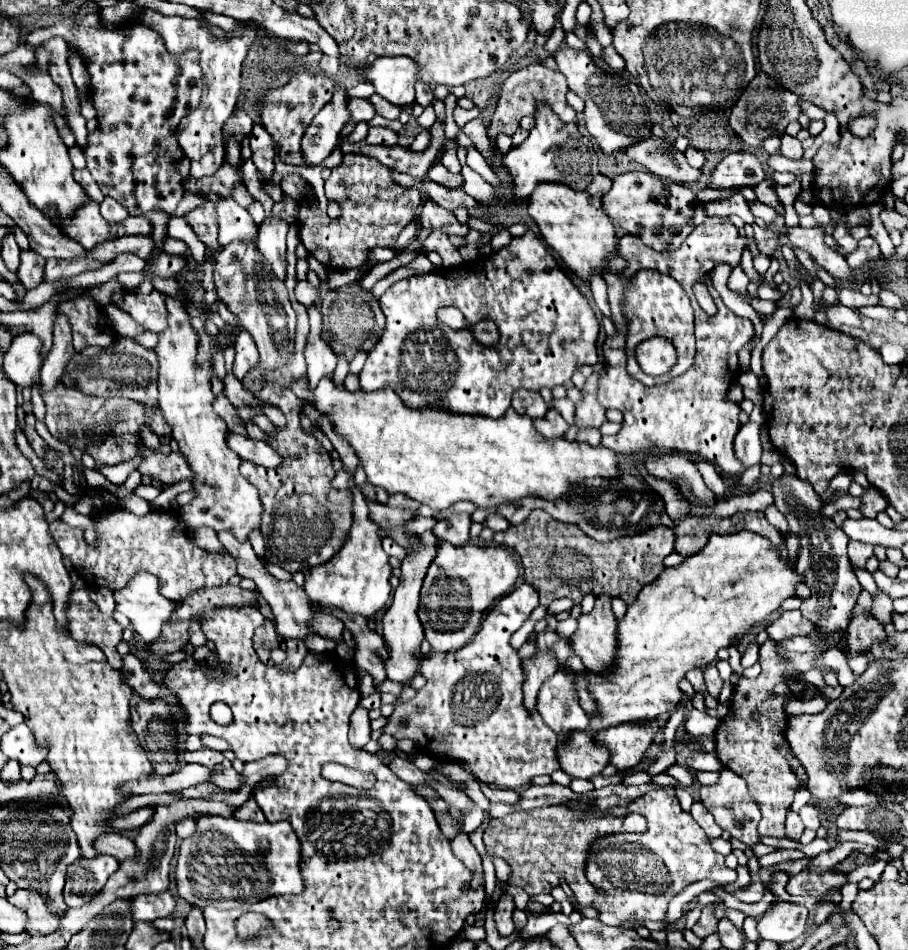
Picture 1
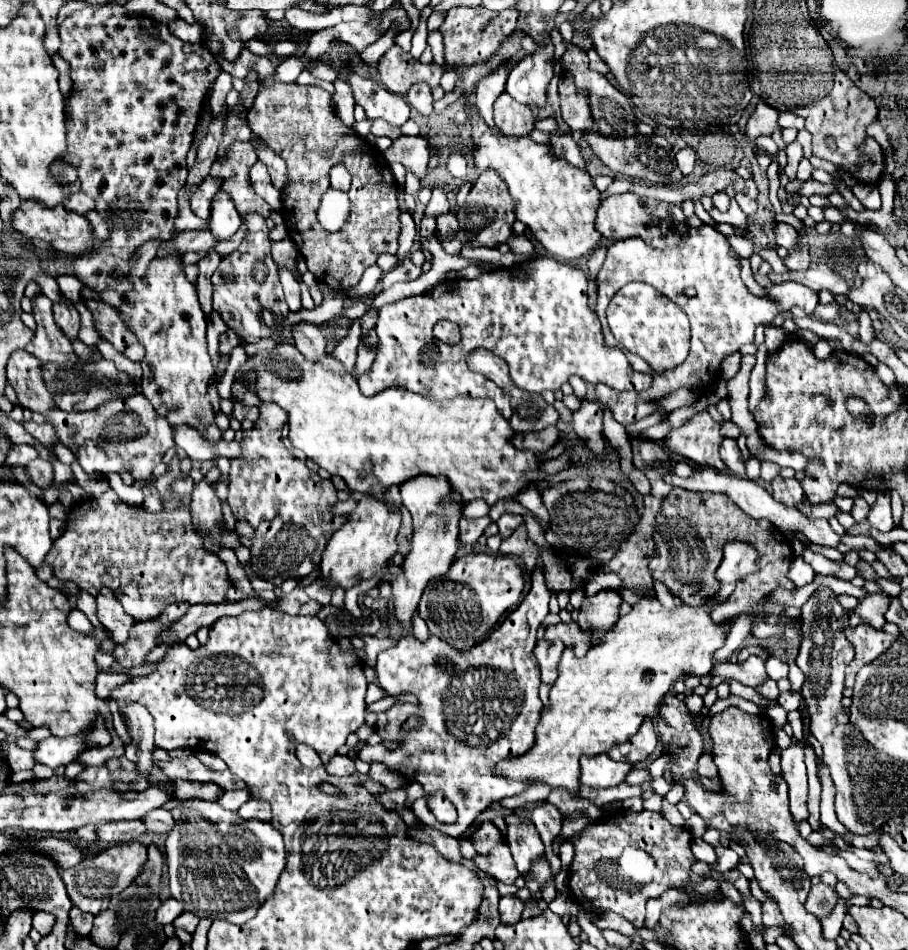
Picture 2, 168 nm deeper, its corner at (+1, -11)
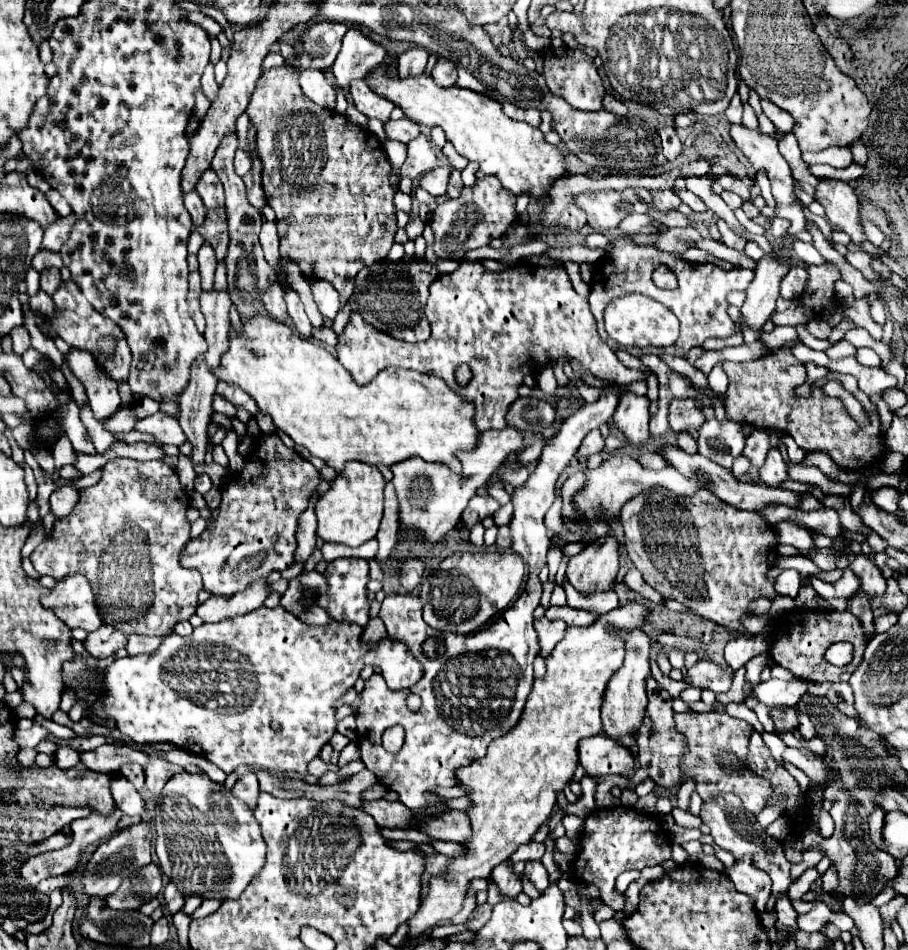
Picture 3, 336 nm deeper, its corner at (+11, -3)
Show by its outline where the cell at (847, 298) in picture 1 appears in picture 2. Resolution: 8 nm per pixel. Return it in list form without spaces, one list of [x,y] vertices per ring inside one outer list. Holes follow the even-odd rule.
[[[819,303],[819,305],[815,307],[815,317],[819,317],[821,321],[833,323],[833,321],[837,321],[839,309],[841,309],[839,303],[831,303],[831,305],[821,305],[821,303]]]

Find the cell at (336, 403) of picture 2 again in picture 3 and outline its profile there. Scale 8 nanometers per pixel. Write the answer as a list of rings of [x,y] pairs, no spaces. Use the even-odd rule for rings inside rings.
[[[259,315],[249,319],[243,323],[243,335],[237,335],[231,329],[229,349],[213,373],[217,379],[237,385],[249,393],[257,407],[271,415],[277,429],[289,435],[297,445],[307,447],[311,455],[323,459],[339,473],[345,469],[345,463],[353,459],[375,467],[391,467],[409,457],[443,463],[453,469],[453,473],[461,473],[461,461],[455,457],[455,453],[473,451],[479,441],[479,431],[475,429],[473,421],[475,405],[449,389],[445,381],[409,369],[387,367],[371,383],[357,385],[331,351],[317,345],[313,339],[295,335],[289,325],[273,321],[271,317]]]

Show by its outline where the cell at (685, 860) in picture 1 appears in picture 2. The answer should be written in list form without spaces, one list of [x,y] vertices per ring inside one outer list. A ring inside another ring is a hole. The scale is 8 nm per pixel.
[[[615,811],[599,817],[597,823],[581,831],[579,839],[571,841],[575,845],[575,859],[569,865],[569,891],[585,909],[607,909],[623,915],[635,927],[643,927],[649,897],[659,897],[671,887],[689,885],[689,873],[695,861],[691,853],[691,833],[685,827],[673,827],[661,813]]]

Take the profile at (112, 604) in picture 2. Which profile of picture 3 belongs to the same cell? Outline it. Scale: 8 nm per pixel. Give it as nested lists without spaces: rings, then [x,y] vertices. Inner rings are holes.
[[[69,575],[57,581],[57,585],[41,597],[41,603],[49,605],[71,629],[81,627],[91,633],[103,625],[93,589],[83,575]]]

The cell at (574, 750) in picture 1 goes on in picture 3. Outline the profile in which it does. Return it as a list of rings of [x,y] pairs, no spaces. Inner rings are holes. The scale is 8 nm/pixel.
[[[605,735],[587,737],[579,743],[579,763],[587,775],[629,775],[635,767],[633,753]]]

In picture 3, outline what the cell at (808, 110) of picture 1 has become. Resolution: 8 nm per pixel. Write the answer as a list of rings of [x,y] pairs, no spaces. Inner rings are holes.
[[[761,101],[761,107],[763,107],[763,113],[771,119],[771,123],[775,125],[775,129],[779,131],[779,133],[789,133],[791,129],[793,129],[793,123],[795,123],[795,119],[793,119],[793,115],[789,113],[789,111],[785,111],[785,109],[781,109],[781,107],[777,107],[775,103],[771,103],[771,101]]]

